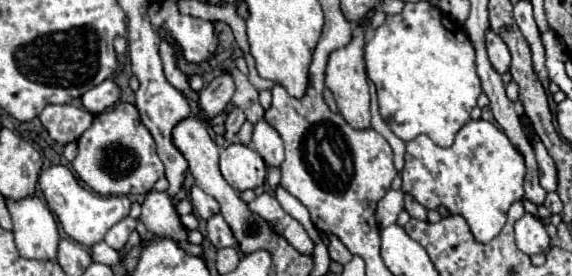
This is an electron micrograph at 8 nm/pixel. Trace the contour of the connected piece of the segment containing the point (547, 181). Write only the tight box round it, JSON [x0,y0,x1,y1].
[522,114,556,192]

